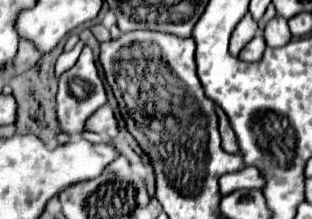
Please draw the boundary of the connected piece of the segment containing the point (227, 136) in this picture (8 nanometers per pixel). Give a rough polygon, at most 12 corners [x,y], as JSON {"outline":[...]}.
{"outline":[[216,106],[220,118],[222,148],[228,154],[238,154],[236,134],[230,128],[226,114]]}

